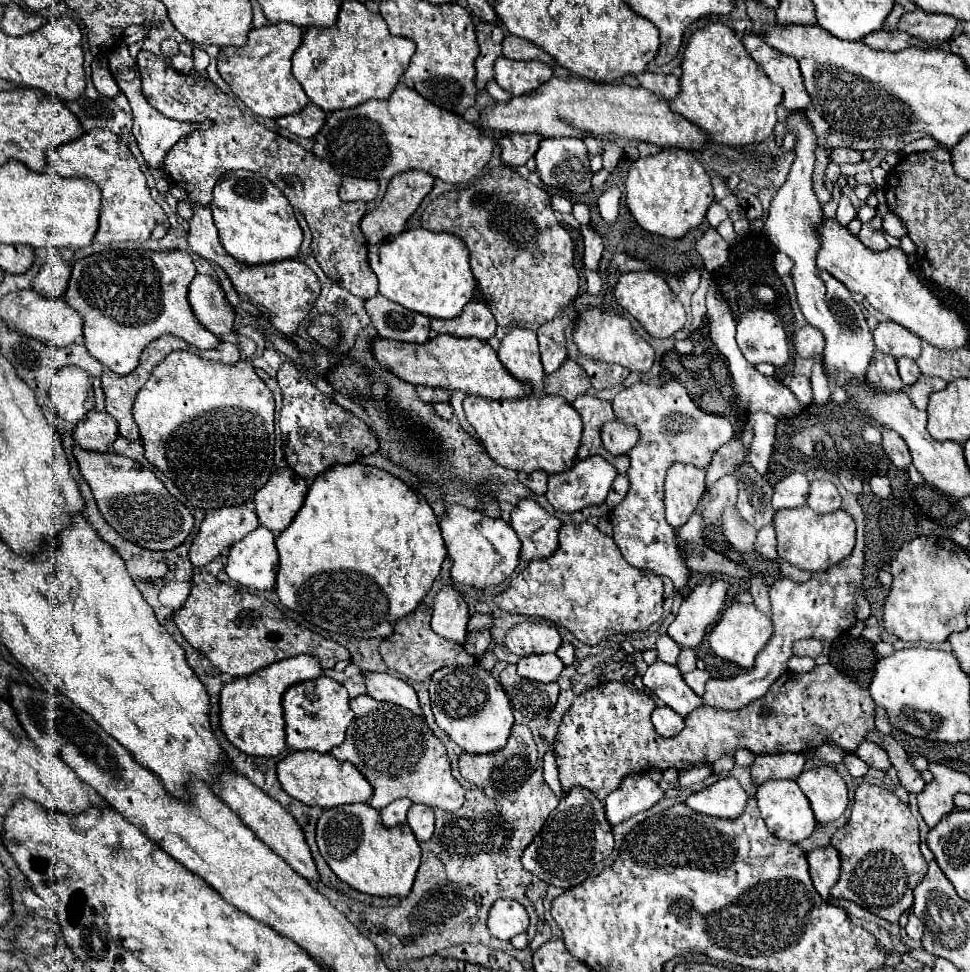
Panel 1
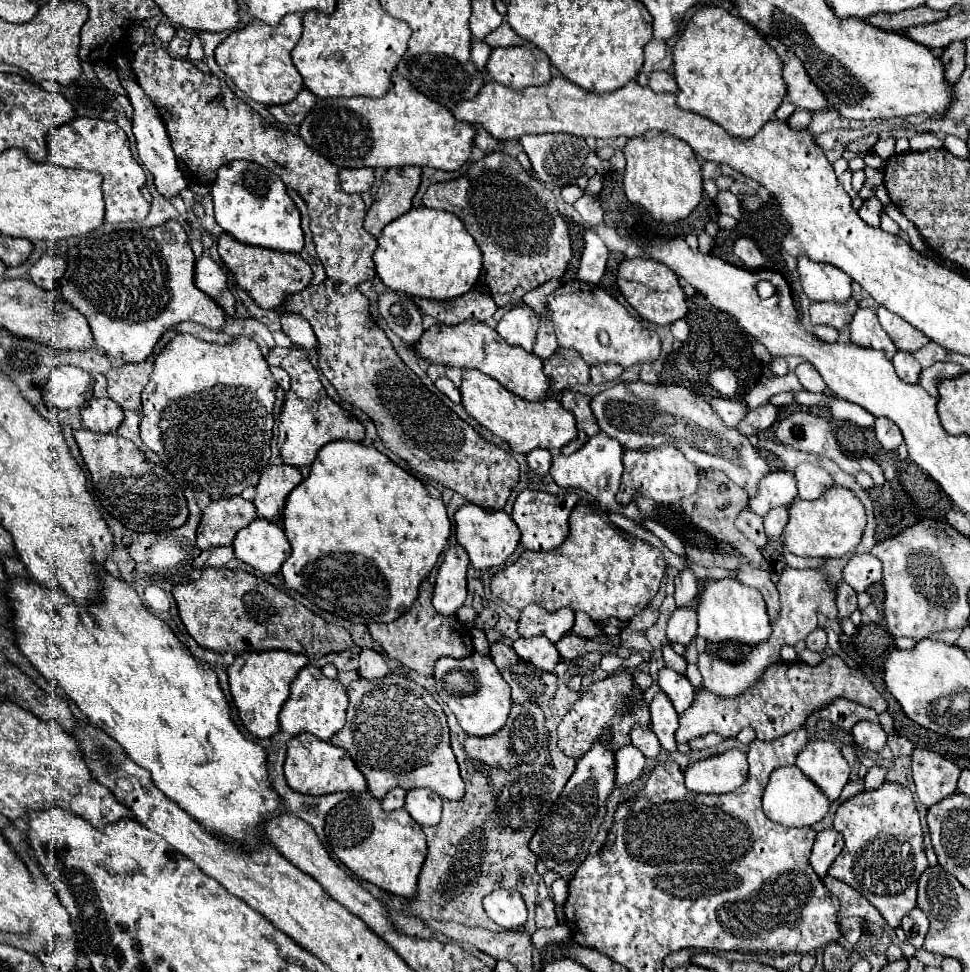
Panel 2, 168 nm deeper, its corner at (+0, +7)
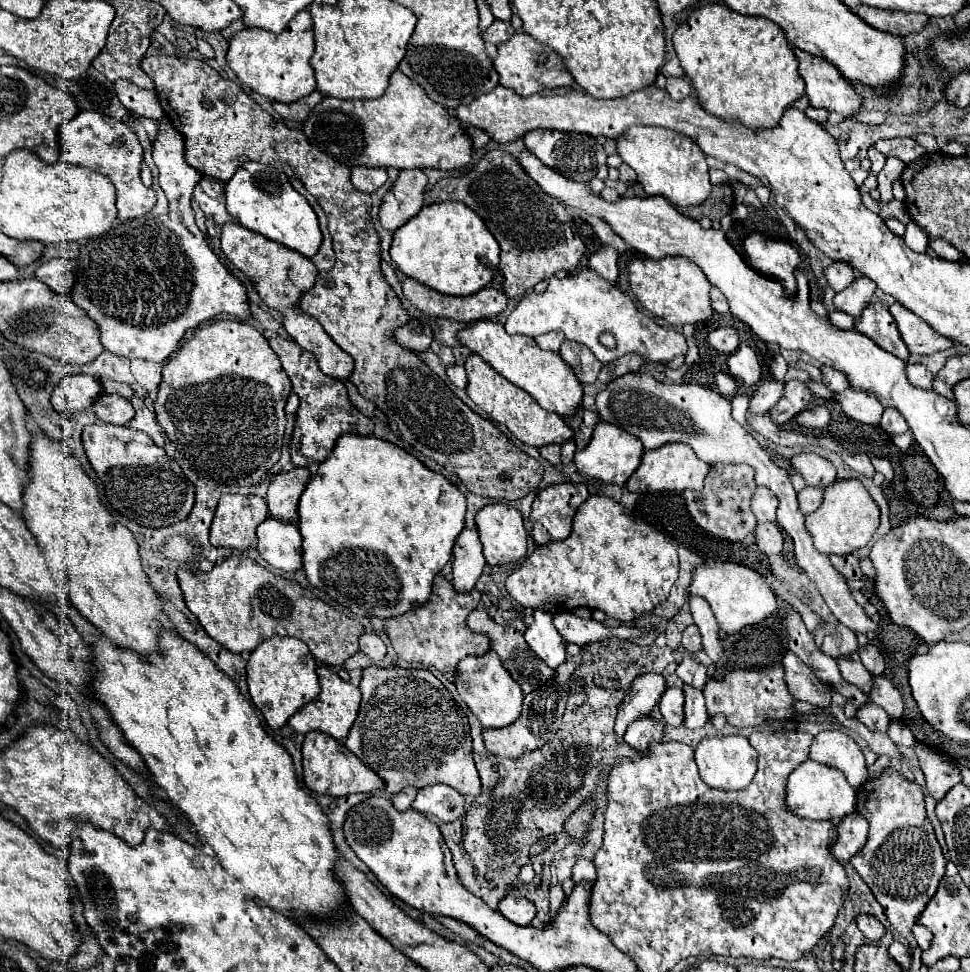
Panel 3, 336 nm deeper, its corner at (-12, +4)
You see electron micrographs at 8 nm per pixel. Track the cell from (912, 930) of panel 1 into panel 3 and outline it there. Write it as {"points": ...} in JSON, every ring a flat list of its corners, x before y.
{"points":[[918,923,918,925,914,925,914,937,916,937,920,949,928,949,930,941,932,941,932,931,928,927,924,927,924,925]]}

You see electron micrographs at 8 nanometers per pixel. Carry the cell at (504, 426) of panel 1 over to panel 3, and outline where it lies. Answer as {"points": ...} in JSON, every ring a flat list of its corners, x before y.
{"points":[[470,355,466,361,466,373,468,373,468,387,466,393,470,395,470,399,482,409,486,411,494,421,502,423,508,427,508,431,520,439,524,445,530,447,544,447,544,445,552,445,552,443,566,443,570,437,574,437,574,429,570,429,566,425,566,421,560,415,554,415,550,411,544,411,526,391,518,389,514,383,506,381,502,375,498,375,490,365,486,365,486,361,482,361,482,357,478,355]]}

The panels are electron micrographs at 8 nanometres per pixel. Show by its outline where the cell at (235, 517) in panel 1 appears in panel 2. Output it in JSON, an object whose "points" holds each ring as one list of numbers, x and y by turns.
{"points":[[230,496,210,502,198,526,198,548,210,550,218,546,232,546,232,540,238,530,256,520,256,508,252,502,242,496]]}

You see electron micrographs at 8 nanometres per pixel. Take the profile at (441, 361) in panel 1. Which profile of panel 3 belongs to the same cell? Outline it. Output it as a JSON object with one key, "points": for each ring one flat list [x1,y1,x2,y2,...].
{"points":[[478,321,468,325,466,329,458,331,456,339,460,345,470,349,472,353,480,355,488,365,492,365,502,377,512,381,516,387,524,389,528,395,532,395,538,405,546,411,558,413,560,417,568,417,574,413,574,409,582,403,582,385,574,377,574,371,566,367,566,363,560,359,558,353,546,353,538,347,538,343,526,335,508,335,504,331,504,325,498,321]]}

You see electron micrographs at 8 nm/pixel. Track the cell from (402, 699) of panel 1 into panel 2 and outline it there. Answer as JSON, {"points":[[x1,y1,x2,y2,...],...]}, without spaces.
{"points":[[362,648,358,672,360,672,360,676,372,680,372,678,384,678,386,674,390,674,390,668,380,652,376,652,372,648]]}

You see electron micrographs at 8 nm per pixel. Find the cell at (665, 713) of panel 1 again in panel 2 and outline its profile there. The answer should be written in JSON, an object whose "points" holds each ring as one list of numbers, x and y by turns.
{"points":[[658,692,650,702,650,716,652,716,652,730,658,736,662,748,666,752,676,752,677,742,674,732,678,728,678,712,674,710,670,698,664,692]]}

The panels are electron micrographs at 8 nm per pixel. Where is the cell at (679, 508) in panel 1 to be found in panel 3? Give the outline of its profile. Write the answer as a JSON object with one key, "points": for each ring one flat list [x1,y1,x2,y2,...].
{"points":[[670,443,662,449,644,451,640,467,632,473,630,481,626,481,626,489,630,493,660,493,660,491,676,491,682,493,686,489,702,489,704,477,708,473,706,463,702,463,696,453,686,443]]}

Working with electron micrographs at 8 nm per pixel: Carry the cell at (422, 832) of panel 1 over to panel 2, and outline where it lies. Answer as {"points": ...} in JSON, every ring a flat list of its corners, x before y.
{"points":[[414,788,408,790,404,808,420,826,434,826,442,816,442,798,430,788]]}

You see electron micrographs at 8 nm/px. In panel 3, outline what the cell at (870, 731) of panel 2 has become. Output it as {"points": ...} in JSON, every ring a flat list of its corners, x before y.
{"points":[[868,703,866,709,858,709,856,717,860,719,860,723,864,723,870,731,878,731,878,733,888,733,890,727,890,717,886,711,878,709,878,705]]}

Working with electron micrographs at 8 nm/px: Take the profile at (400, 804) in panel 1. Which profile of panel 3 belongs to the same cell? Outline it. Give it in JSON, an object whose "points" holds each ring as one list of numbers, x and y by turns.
{"points":[[406,787,406,789,402,789,398,795,392,797,392,803,394,803,394,807,396,807,398,811,406,811,406,809,412,807,412,801,414,801,414,799,416,799,416,789,414,789,414,787]]}

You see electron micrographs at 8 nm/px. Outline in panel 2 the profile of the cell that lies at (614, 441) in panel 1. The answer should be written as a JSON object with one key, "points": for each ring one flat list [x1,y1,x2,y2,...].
{"points":[[618,382,612,388,596,394,590,400,590,408,598,420,602,432,610,438,618,438,626,450,656,448,662,444,672,444,686,454,700,470,722,470,738,486,742,486,748,496,754,496,758,482,770,472,768,462,756,452,750,440,736,428,726,428,726,424,714,414,714,408,684,386,656,386,646,382]]}

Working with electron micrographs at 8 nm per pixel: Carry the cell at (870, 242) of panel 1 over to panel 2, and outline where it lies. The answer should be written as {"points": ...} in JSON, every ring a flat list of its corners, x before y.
{"points":[[872,194,870,198,864,200,864,204,862,204,862,208,858,210,858,214,860,214,860,218,862,218,866,224,878,228,878,226,880,226,880,214,882,214,882,210,884,210,884,206,882,206,880,200,876,198,876,194]]}

